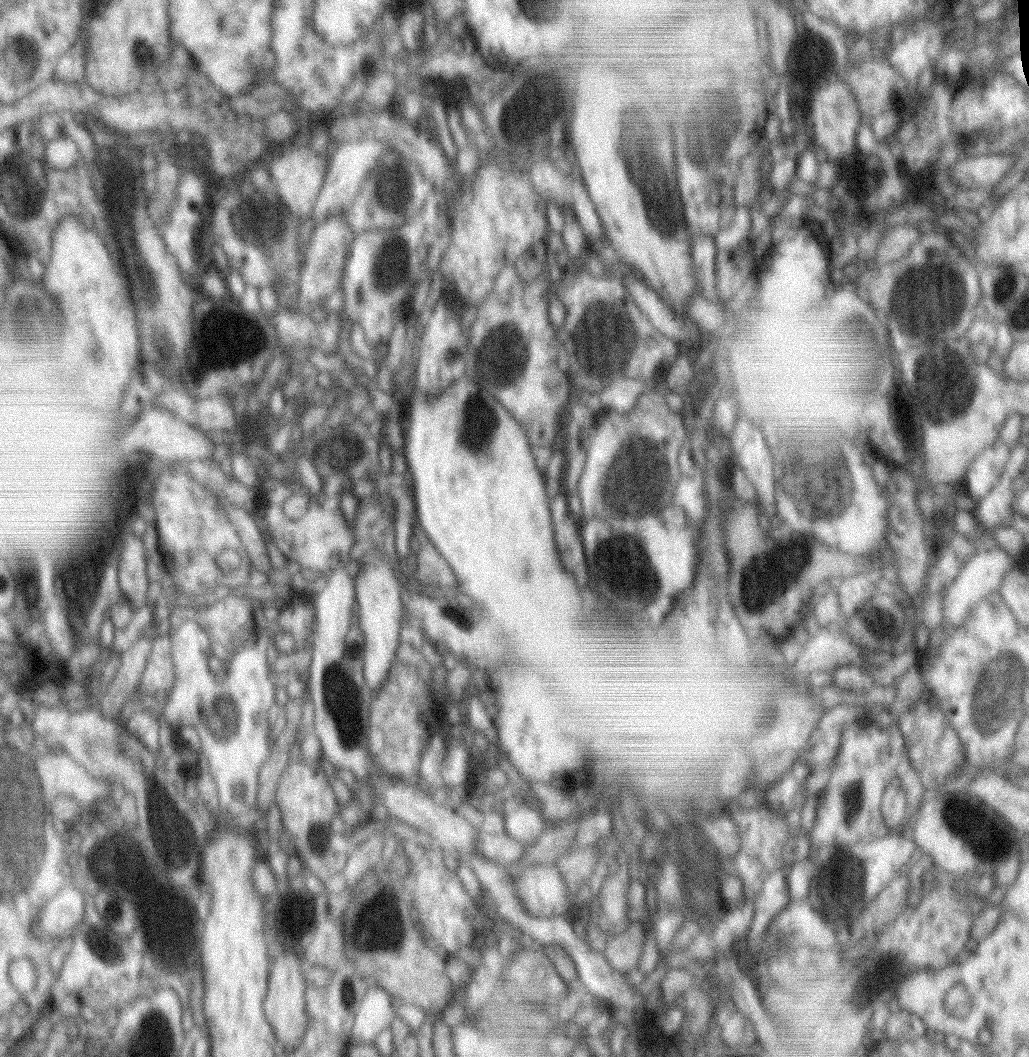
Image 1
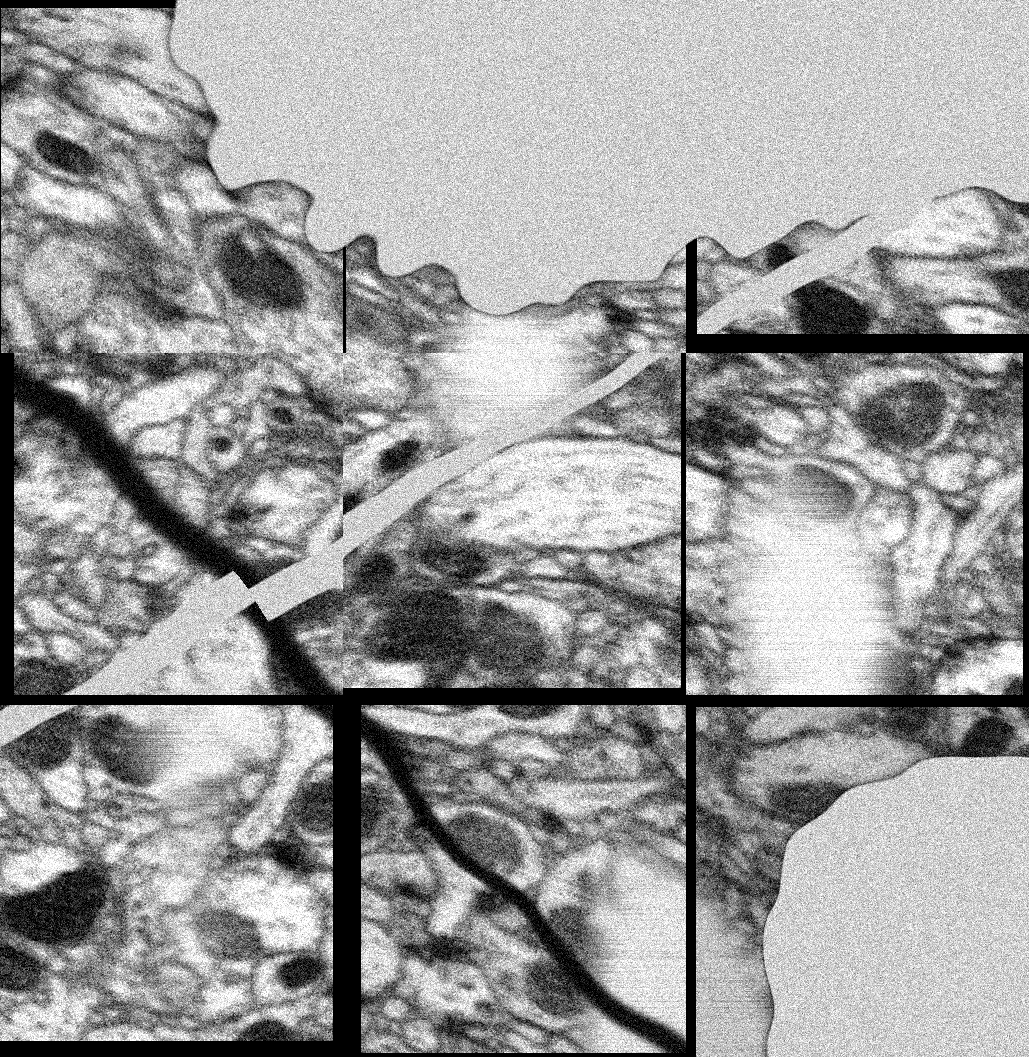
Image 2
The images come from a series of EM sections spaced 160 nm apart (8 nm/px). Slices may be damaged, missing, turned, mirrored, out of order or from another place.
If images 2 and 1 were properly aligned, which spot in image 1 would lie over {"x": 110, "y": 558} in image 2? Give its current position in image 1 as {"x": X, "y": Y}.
{"x": 725, "y": 905}

